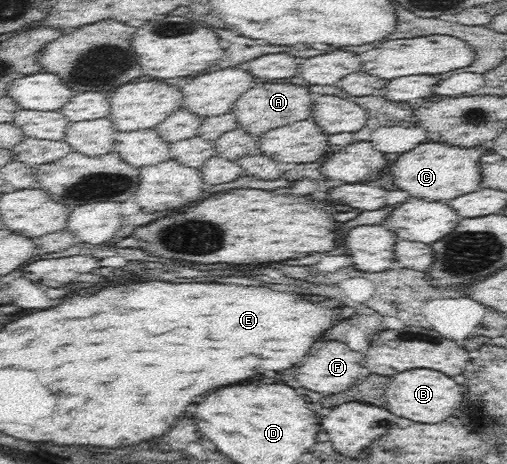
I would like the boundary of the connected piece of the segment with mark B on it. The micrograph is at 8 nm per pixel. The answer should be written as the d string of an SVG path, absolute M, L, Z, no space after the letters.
M414 368L392 376L387 385L386 408L396 417L405 417L418 423L440 423L450 417L466 396L462 385L454 382L449 375L428 368Z

